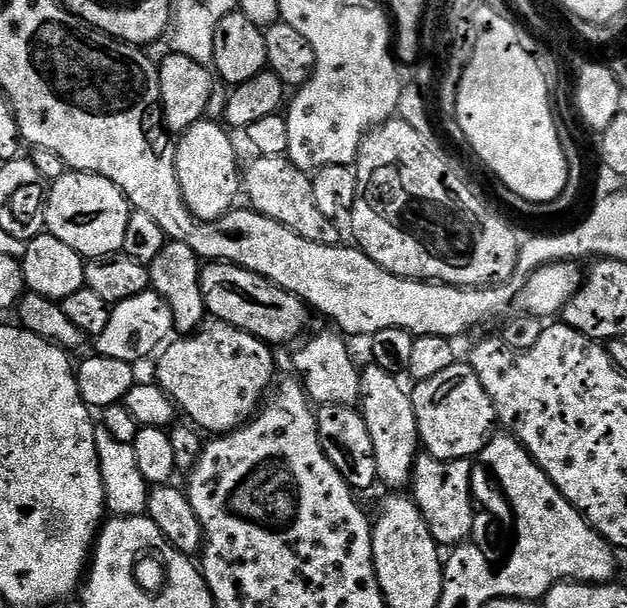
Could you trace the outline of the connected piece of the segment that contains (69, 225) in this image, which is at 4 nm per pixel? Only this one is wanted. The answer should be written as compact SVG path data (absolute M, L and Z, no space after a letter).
M68 171L50 186L46 229L60 243L68 243L83 259L122 252L132 206L113 183L94 173Z

